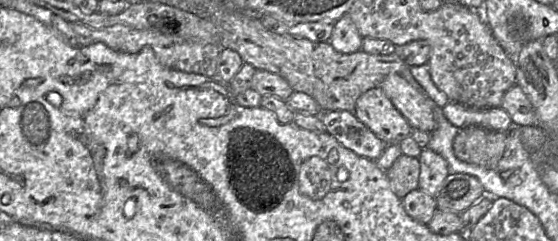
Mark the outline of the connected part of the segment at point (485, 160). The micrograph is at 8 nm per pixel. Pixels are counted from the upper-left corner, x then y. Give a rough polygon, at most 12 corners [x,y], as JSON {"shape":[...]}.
{"shape":[[461,128],[454,154],[494,170],[504,154],[507,132]]}

